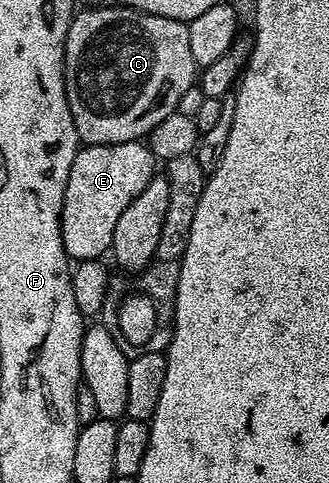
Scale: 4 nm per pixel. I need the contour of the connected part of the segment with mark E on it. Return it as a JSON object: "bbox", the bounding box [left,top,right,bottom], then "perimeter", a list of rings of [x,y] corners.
{"bbox":[61,140,155,262],"perimeter":[[[140,140],[124,141],[118,145],[85,145],[78,148],[71,163],[71,175],[67,175],[67,191],[63,195],[61,212],[61,238],[65,253],[74,262],[96,261],[104,258],[112,250],[115,222],[123,215],[123,207],[151,183],[155,175],[155,158],[148,144]]]}

